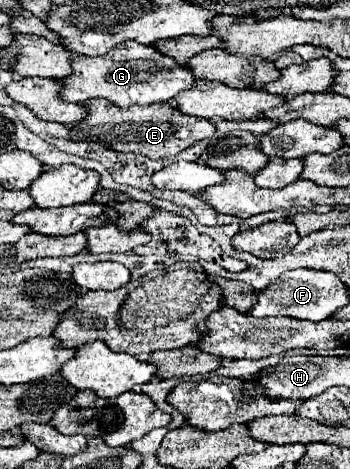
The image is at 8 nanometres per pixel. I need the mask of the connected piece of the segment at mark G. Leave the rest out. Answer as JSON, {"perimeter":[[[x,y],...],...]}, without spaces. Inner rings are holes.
{"perimeter":[[[126,41],[106,55],[96,57],[82,57],[76,55],[70,59],[72,71],[66,79],[62,79],[60,93],[64,101],[70,103],[86,103],[88,99],[102,97],[118,107],[132,107],[132,105],[152,105],[152,103],[166,103],[178,95],[178,91],[190,89],[194,85],[194,77],[190,69],[178,65],[174,59],[158,53],[150,45],[140,45],[136,41]]]}

